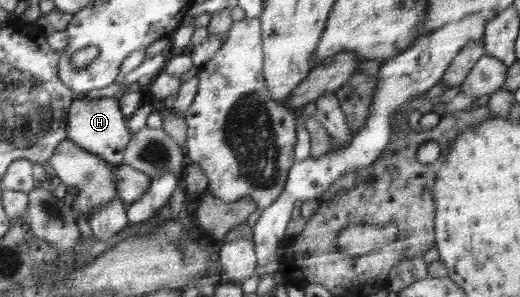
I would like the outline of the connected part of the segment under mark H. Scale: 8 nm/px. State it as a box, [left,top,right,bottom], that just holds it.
[67,97,135,165]

